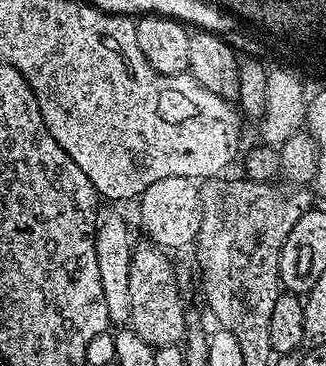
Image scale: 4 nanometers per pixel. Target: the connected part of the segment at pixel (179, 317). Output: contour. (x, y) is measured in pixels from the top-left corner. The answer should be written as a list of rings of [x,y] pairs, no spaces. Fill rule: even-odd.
[[[141,239],[132,246],[130,255],[131,311],[128,324],[143,339],[143,343],[154,349],[168,345],[181,345],[187,337],[185,307],[181,303],[181,289],[169,263],[170,254],[161,246]]]

